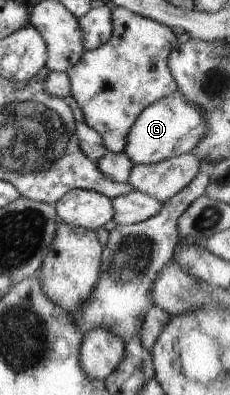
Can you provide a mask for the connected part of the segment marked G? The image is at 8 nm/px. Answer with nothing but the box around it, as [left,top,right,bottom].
[123,90,206,164]

